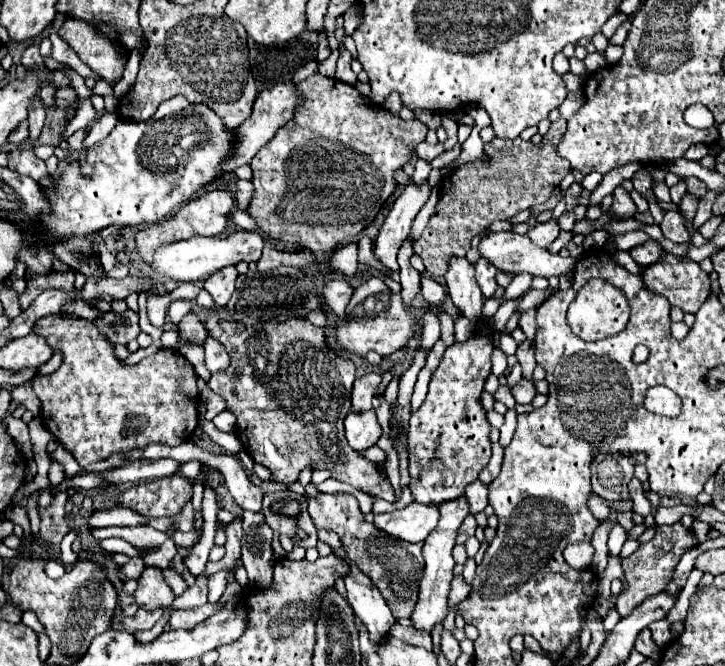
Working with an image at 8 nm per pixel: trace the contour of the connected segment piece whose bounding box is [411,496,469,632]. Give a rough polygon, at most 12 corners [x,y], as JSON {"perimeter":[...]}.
{"perimeter":[[465,498],[439,506],[441,518],[423,542],[425,570],[411,614],[431,632],[447,616],[457,528]]}

